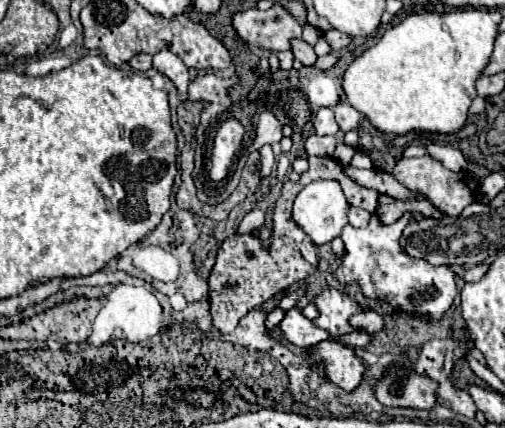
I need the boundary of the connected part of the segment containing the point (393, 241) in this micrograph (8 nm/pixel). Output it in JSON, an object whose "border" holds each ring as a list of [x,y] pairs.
{"border":[[[404,214],[390,226],[380,224],[376,216],[372,216],[366,228],[354,228],[346,224],[340,234],[346,246],[346,256],[342,258],[342,266],[338,268],[336,276],[340,282],[356,280],[364,296],[384,300],[392,310],[402,308],[412,314],[428,316],[430,320],[440,320],[456,296],[456,276],[448,266],[430,266],[426,260],[416,260],[402,252],[400,236],[410,218],[422,218],[422,214]]]}

